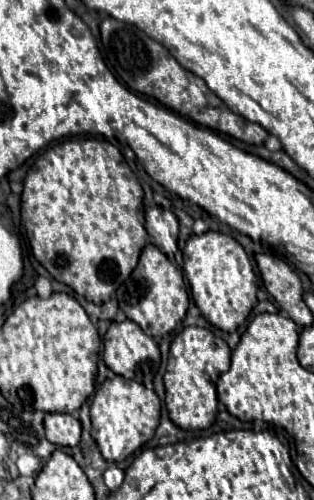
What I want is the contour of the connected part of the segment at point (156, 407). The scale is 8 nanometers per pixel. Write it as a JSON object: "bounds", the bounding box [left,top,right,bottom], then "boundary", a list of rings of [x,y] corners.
{"bounds":[90,375,160,461],"boundary":[[[116,375],[114,379],[106,379],[96,391],[90,405],[90,417],[94,427],[92,437],[98,443],[102,457],[106,461],[124,461],[154,437],[160,421],[160,399],[142,383]]]}

